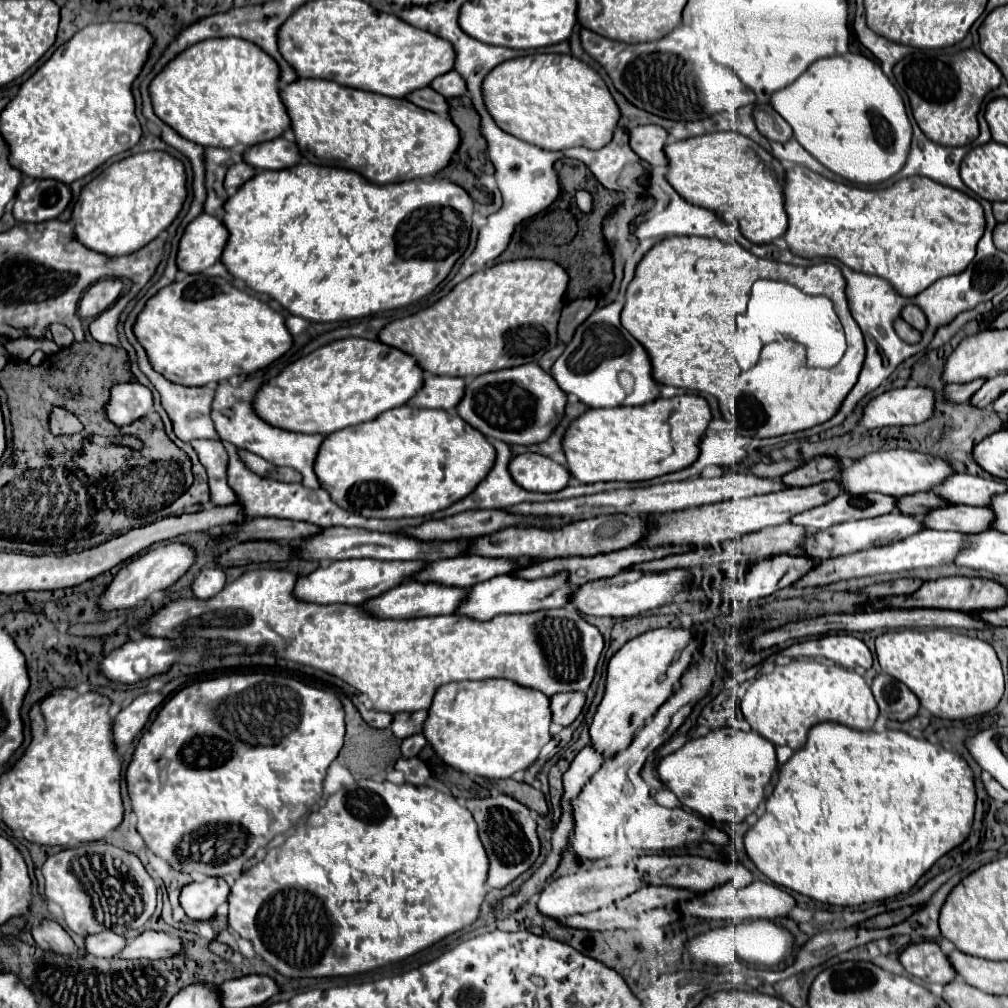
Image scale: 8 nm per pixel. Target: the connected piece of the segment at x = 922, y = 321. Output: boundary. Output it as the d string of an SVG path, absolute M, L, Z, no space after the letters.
M906 304L900 312L900 318L904 318L912 328L916 328L920 332L926 328L926 316L916 304Z

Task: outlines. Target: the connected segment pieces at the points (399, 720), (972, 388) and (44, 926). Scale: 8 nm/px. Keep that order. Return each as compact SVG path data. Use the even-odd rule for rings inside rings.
M418 710L418 712L410 712L410 714L408 712L400 712L400 714L394 714L394 720L392 720L390 728L400 740L404 740L408 736L420 734L426 718L428 718L426 710Z
M976 380L976 382L970 382L970 384L948 384L944 388L944 398L946 402L950 404L958 404L958 402L966 402L970 400L970 396L980 388L984 380Z
M42 918L40 924L36 924L30 930L30 934L32 934L34 942L44 950L52 950L52 952L66 954L66 956L80 956L72 938L66 934L66 930L50 918Z

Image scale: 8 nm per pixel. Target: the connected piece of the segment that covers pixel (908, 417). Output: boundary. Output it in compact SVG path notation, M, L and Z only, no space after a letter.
M906 386L900 390L888 390L872 398L864 410L858 426L866 430L884 426L920 424L932 416L934 394L928 388Z

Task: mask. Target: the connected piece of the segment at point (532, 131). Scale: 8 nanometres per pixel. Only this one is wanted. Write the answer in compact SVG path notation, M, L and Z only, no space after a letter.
M530 54L506 60L484 78L482 98L498 128L544 150L572 146L598 150L610 142L620 118L598 72L570 54Z

